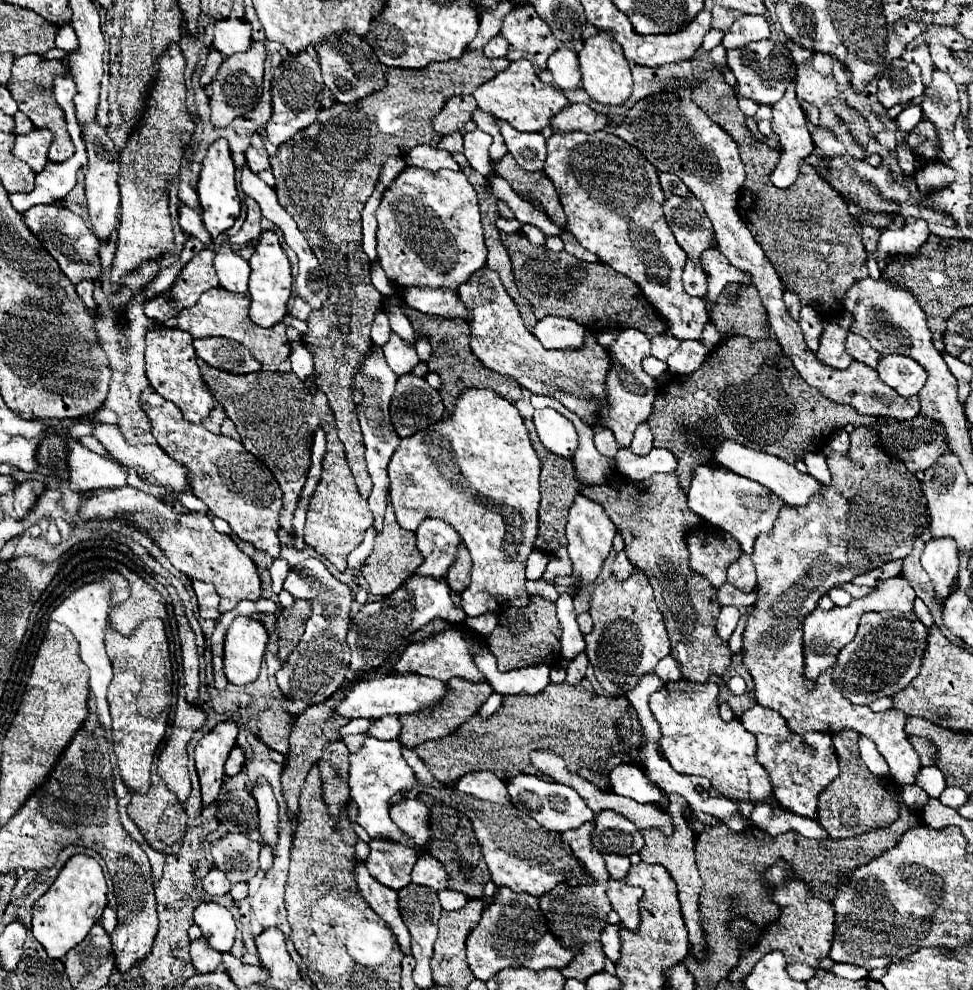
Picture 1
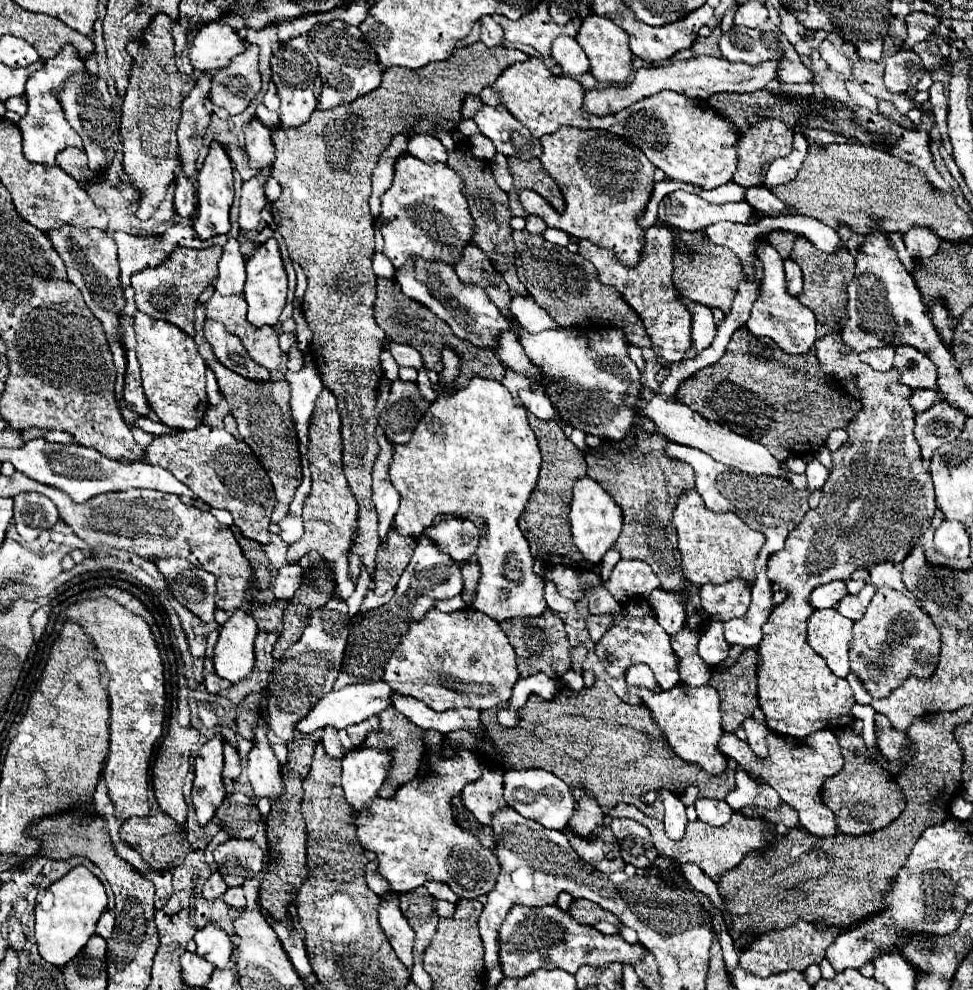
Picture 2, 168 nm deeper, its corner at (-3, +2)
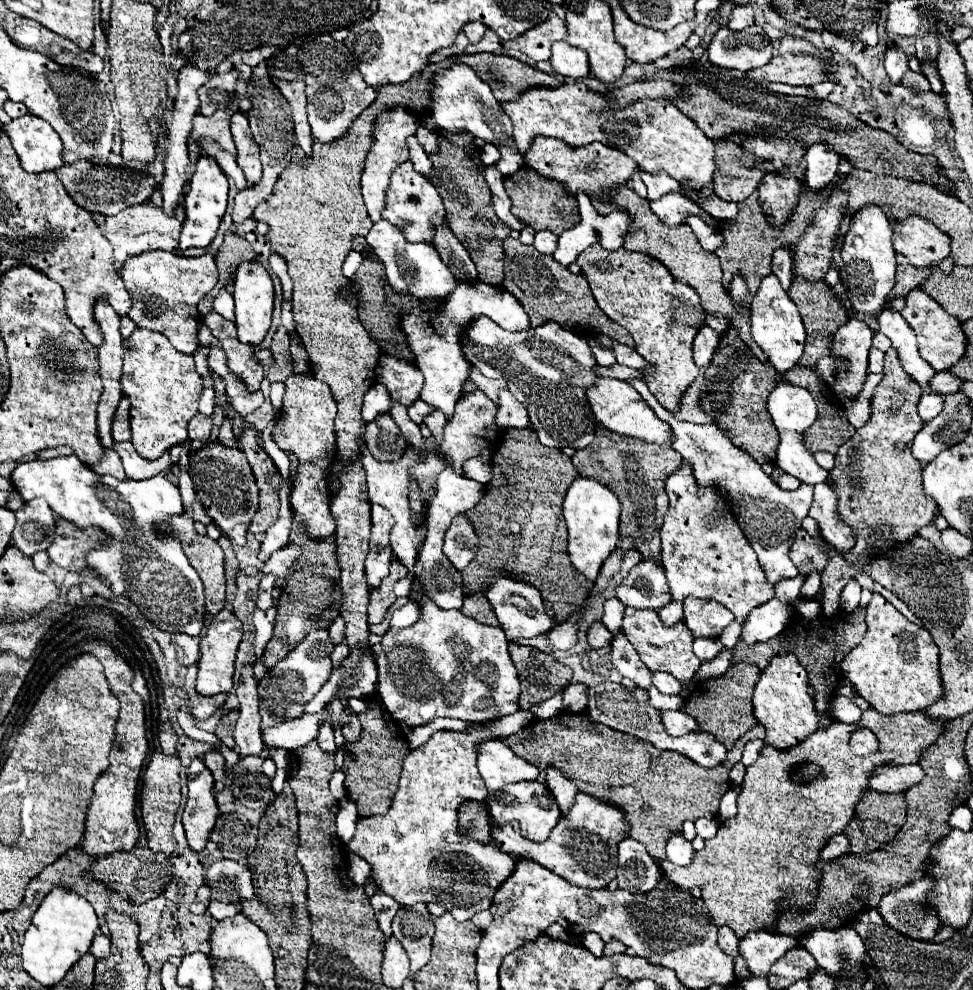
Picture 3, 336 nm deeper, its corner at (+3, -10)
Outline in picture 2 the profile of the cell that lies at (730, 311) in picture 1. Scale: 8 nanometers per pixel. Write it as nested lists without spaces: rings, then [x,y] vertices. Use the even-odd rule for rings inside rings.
[[[670,228],[674,238],[674,284],[680,292],[692,302],[704,304],[708,308],[720,308],[724,314],[730,312],[730,304],[734,300],[734,292],[738,282],[742,282],[742,270],[738,264],[738,256],[726,246],[718,246],[710,242],[704,230],[682,232],[678,228]]]

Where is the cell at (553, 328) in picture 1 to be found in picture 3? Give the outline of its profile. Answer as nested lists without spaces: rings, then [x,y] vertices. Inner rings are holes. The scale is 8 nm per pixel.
[[[460,282],[440,310],[430,310],[424,304],[420,304],[418,310],[406,312],[402,316],[402,330],[408,338],[408,346],[412,348],[416,356],[416,366],[420,368],[426,380],[420,398],[430,406],[440,408],[446,414],[446,418],[452,416],[462,392],[462,384],[468,380],[470,374],[470,364],[466,362],[460,350],[460,334],[480,314],[492,318],[498,326],[502,326],[508,332],[520,332],[530,328],[528,314],[512,294],[484,282],[474,286]]]

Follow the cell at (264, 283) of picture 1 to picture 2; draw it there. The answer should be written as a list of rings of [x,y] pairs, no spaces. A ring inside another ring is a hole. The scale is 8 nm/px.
[[[270,238],[262,246],[258,246],[256,252],[246,262],[244,300],[248,302],[248,322],[254,324],[256,328],[276,326],[278,316],[286,304],[286,290],[288,290],[288,280],[286,280],[286,270],[284,270],[280,252],[278,252],[278,244],[274,238]]]

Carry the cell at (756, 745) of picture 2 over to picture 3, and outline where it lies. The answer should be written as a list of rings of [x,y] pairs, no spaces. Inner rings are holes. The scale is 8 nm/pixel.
[[[868,708],[856,726],[832,722],[828,728],[816,730],[800,744],[784,750],[764,744],[760,758],[746,768],[738,796],[738,814],[730,818],[730,828],[722,824],[716,838],[706,840],[704,848],[694,852],[688,866],[676,866],[670,860],[658,860],[658,866],[678,888],[700,888],[714,924],[730,926],[738,938],[750,930],[772,926],[784,898],[790,898],[794,906],[810,908],[820,880],[814,862],[820,858],[826,840],[840,834],[854,816],[854,806],[864,788],[868,788],[872,770],[888,762],[918,762],[922,750],[944,732],[944,724],[942,720],[924,718],[922,712],[884,716]],[[862,726],[870,728],[880,742],[878,752],[868,758],[854,756],[848,748],[850,734]],[[804,762],[818,764],[824,774],[804,786],[794,786],[790,772]]]

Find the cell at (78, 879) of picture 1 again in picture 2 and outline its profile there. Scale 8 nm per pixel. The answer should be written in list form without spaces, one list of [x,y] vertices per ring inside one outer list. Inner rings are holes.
[[[84,866],[72,868],[66,876],[42,890],[36,900],[36,942],[40,956],[62,968],[70,962],[96,932],[96,922],[106,910],[108,896],[102,882]]]

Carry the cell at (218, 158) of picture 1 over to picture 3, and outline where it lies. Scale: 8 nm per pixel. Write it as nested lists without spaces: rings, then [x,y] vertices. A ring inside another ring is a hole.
[[[200,156],[196,162],[196,172],[190,180],[190,190],[186,192],[186,200],[184,200],[186,220],[184,220],[182,234],[180,234],[180,248],[182,250],[206,248],[218,232],[220,220],[226,212],[226,204],[228,204],[228,180],[224,172],[216,164],[216,160],[212,160],[210,156]]]

